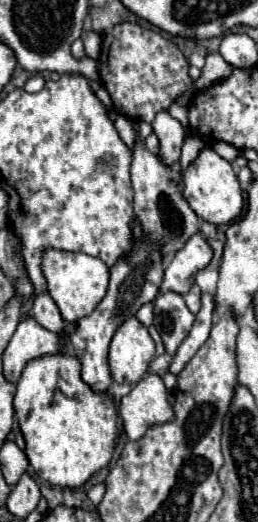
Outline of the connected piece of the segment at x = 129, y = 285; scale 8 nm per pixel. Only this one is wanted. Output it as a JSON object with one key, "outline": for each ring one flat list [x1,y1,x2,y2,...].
{"outline":[[135,239,133,253,129,253,127,257,121,257,111,267,109,289,107,289,107,295,103,297,103,301,95,307,95,311,91,315,79,319,75,329,69,333,69,341,73,345,75,357,81,361,81,377,93,391,105,393,111,387,111,373,109,373,109,365,107,365,109,343,125,319,135,315,141,305,145,305,157,297,161,279,163,279,163,267,161,267,159,249,151,241]]}

